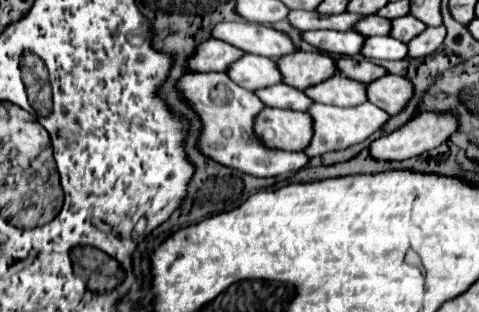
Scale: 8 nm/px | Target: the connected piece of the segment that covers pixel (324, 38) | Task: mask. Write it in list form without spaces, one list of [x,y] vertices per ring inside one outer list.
[[[306,31],[304,41],[318,47],[324,53],[340,53],[340,55],[356,55],[360,53],[360,45],[364,45],[364,35],[358,31]]]

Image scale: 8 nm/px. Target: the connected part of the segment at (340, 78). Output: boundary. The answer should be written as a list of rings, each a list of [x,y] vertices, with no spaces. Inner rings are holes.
[[[336,73],[336,77],[322,81],[322,85],[308,87],[304,93],[316,103],[336,107],[356,107],[366,101],[366,85],[360,81],[350,81],[342,73]]]

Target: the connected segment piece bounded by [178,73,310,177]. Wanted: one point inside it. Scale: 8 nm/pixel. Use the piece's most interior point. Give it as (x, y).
(228, 112)

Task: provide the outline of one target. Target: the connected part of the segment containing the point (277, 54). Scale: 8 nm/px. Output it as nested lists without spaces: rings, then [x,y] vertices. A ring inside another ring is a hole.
[[[218,23],[212,33],[216,39],[230,43],[242,49],[244,53],[264,55],[270,59],[280,59],[296,51],[292,39],[286,33],[276,31],[272,27],[264,27],[260,23]]]

